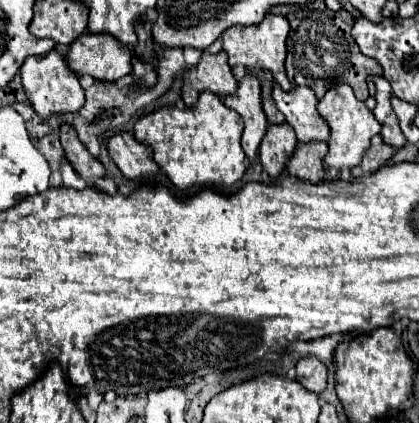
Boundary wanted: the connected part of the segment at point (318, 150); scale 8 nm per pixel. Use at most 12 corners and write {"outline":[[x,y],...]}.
{"outline":[[326,142],[298,144],[288,174],[324,180]]}

